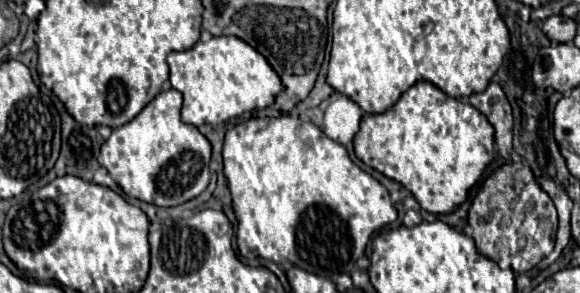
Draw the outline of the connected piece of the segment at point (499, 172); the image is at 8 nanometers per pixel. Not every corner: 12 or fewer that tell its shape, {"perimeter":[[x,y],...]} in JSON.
{"perimeter":[[531,166],[491,170],[467,222],[481,256],[521,274],[551,252],[557,210]]}

